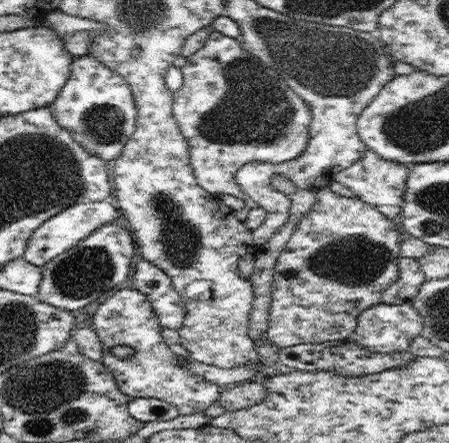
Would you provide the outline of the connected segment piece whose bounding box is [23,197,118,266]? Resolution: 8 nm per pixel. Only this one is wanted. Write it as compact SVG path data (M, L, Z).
M110 197L96 202L80 202L58 214L51 216L46 222L42 223L28 239L27 247L23 257L36 266L44 266L55 256L66 252L77 242L92 234L93 230L100 226L107 225L118 216L116 199Z

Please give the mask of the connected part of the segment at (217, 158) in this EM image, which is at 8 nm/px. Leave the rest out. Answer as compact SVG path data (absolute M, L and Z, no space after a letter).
M217 31L208 36L208 41L200 50L186 58L181 69L183 86L172 94L173 115L188 142L196 182L215 197L222 193L231 194L244 200L246 206L256 207L257 204L242 192L235 181L236 171L250 162L281 164L300 157L309 143L312 108L292 91L273 68L244 50L241 42Z

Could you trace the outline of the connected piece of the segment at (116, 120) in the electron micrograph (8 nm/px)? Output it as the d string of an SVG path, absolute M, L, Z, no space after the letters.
M91 55L73 58L71 77L49 107L60 126L89 154L104 161L121 156L124 145L135 131L138 107L124 78Z

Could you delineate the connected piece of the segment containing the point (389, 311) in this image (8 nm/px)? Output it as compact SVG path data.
M378 303L360 313L356 330L349 336L348 341L356 341L363 347L379 353L408 351L415 336L421 334L424 319L412 303L401 305Z

